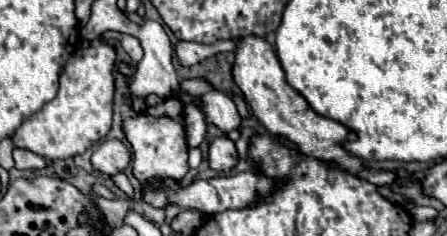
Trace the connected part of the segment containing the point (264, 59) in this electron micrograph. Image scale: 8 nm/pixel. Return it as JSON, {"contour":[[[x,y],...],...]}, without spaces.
{"contour":[[[242,36],[236,42],[236,54],[234,54],[234,64],[232,64],[232,76],[234,82],[238,84],[238,88],[242,90],[248,106],[252,108],[252,114],[256,116],[256,120],[270,132],[270,134],[280,134],[290,138],[304,154],[314,156],[318,160],[334,160],[338,162],[344,170],[348,170],[350,174],[358,174],[360,178],[370,180],[372,184],[392,184],[394,180],[394,172],[380,172],[380,170],[368,170],[362,166],[360,158],[350,156],[344,148],[342,142],[346,140],[354,140],[354,134],[344,128],[342,124],[318,116],[308,102],[304,100],[304,96],[300,96],[296,90],[292,90],[286,80],[284,80],[284,70],[278,62],[278,56],[274,52],[274,48],[270,46],[270,42],[262,36]]]}

